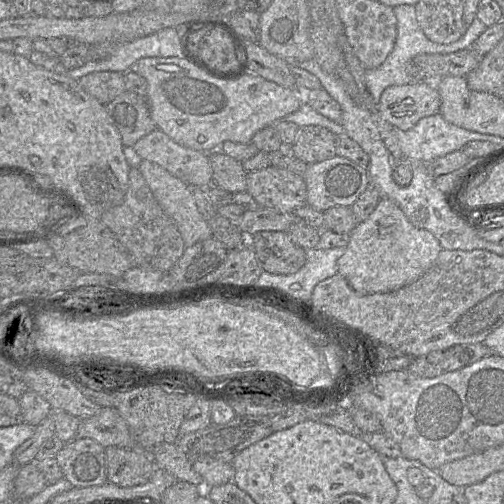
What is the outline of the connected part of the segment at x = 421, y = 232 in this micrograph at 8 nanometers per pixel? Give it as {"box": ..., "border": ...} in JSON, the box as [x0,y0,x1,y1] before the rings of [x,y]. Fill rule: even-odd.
{"box":[337,198,442,294],"border":[[[380,198],[374,211],[350,232],[337,270],[360,294],[391,292],[417,281],[442,251],[439,240],[428,230],[415,227],[391,200]]]}

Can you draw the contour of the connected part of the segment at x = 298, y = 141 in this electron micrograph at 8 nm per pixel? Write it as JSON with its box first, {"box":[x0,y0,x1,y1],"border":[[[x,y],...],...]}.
{"box":[292,126,336,164],"border":[[[321,126],[299,127],[292,148],[296,159],[307,164],[320,162],[336,155],[336,135]]]}

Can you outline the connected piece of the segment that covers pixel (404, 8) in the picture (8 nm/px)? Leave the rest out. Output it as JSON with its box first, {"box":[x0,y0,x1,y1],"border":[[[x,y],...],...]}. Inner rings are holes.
{"box":[365,5,487,105],"border":[[[399,5],[393,8],[397,19],[397,37],[391,53],[377,68],[365,71],[365,83],[374,103],[378,105],[383,91],[396,85],[412,84],[411,77],[406,72],[407,64],[418,54],[449,54],[470,48],[477,38],[487,29],[487,26],[475,17],[465,34],[457,41],[450,44],[437,44],[430,41],[420,28],[414,5]]]}

